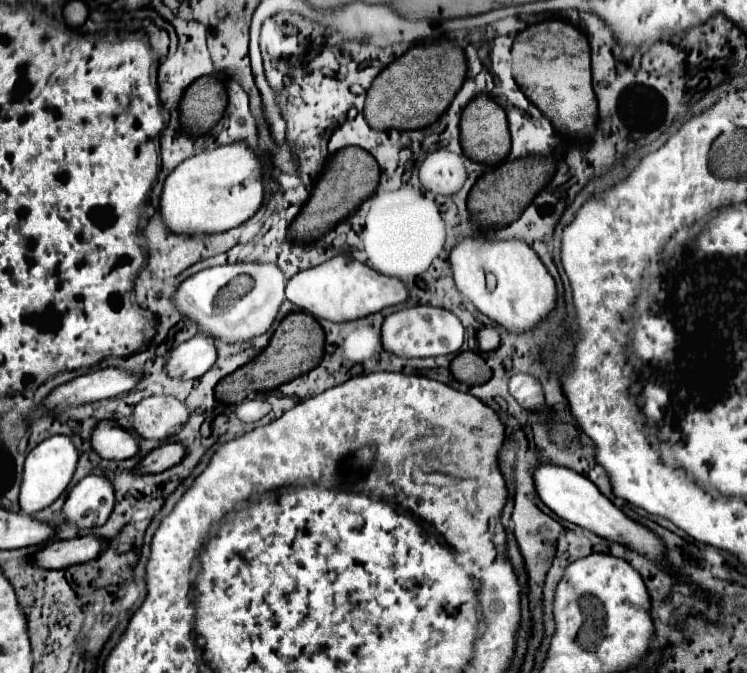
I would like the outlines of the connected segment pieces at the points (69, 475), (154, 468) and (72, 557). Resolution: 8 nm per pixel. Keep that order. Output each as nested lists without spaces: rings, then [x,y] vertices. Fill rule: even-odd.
[[[53,435],[41,441],[25,459],[23,483],[21,483],[21,495],[19,495],[21,511],[33,515],[35,511],[49,507],[67,489],[77,469],[77,461],[79,461],[79,453],[77,453],[77,447],[73,445],[73,439],[69,439],[69,435]]]
[[[165,443],[165,445],[153,449],[141,461],[139,467],[143,473],[161,473],[161,471],[171,469],[173,465],[181,463],[181,457],[185,457],[185,445],[183,443]]]
[[[85,535],[69,541],[53,541],[35,555],[35,563],[47,569],[63,569],[69,565],[97,559],[107,547],[107,539]]]

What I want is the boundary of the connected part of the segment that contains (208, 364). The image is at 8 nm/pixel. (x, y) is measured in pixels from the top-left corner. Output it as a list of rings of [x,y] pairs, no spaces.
[[[197,333],[189,341],[173,349],[165,371],[179,379],[197,379],[205,375],[217,361],[217,347],[211,337]]]

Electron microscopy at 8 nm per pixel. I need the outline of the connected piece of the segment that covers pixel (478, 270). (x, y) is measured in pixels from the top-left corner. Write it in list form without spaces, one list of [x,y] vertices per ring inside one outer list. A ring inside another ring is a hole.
[[[493,235],[465,237],[451,249],[449,263],[457,289],[483,315],[497,321],[507,331],[529,331],[555,307],[555,281],[523,239],[495,239]],[[487,273],[497,277],[497,287],[493,291],[485,285]]]

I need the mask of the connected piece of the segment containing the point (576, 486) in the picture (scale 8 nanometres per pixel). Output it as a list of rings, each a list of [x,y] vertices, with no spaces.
[[[539,463],[533,469],[533,485],[535,485],[535,493],[537,497],[561,519],[575,523],[583,529],[589,529],[593,533],[597,533],[599,537],[617,541],[627,545],[629,549],[635,549],[643,555],[647,555],[649,559],[661,559],[663,557],[663,543],[661,539],[651,533],[649,529],[645,529],[643,525],[631,521],[629,517],[625,517],[623,511],[619,511],[587,477],[583,477],[581,473],[575,473],[569,467],[561,467],[561,465],[553,465],[553,463]]]

